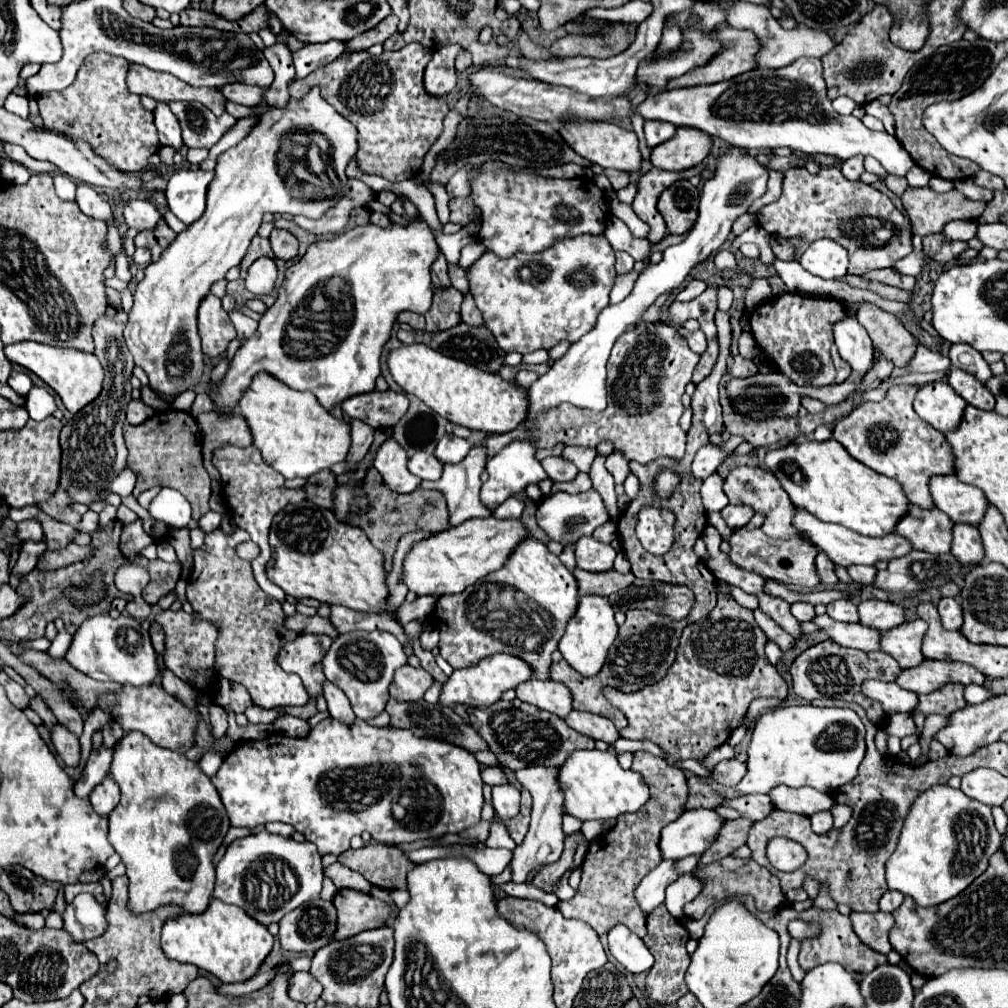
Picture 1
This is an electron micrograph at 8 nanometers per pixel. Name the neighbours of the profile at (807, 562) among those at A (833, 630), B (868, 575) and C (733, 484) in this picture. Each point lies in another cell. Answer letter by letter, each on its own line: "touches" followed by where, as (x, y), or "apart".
A: apart
B: apart
C: touches (777, 537)

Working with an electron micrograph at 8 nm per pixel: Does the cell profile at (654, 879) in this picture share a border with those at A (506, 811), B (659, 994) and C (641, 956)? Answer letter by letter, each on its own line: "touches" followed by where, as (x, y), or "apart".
A: apart
B: touches (654, 909)
C: apart

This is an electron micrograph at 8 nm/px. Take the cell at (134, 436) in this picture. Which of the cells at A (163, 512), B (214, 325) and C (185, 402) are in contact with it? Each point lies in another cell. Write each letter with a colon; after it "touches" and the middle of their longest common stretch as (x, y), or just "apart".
A: touches (184, 496)
B: apart
C: touches (179, 410)

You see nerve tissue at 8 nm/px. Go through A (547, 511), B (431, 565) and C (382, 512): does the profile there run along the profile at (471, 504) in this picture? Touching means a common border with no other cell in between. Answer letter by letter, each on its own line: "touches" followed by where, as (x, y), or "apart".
A: apart
B: touches (469, 518)
C: touches (443, 497)

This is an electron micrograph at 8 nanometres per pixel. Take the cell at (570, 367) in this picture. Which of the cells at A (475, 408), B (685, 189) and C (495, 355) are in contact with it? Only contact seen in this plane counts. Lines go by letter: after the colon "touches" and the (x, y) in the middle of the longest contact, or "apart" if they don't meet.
A: touches (529, 403)
B: touches (697, 208)
C: apart

